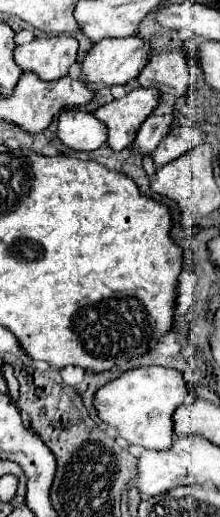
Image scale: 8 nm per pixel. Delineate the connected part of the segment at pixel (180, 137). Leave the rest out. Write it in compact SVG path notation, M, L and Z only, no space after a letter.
M173 125L169 133L161 139L159 147L151 153L153 163L155 167L163 167L201 142L201 133L197 128Z

